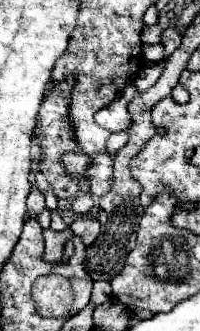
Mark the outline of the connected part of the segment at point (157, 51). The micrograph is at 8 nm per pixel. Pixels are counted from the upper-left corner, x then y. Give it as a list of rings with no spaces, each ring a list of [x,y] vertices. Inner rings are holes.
[[[162,43],[155,45],[143,44],[142,56],[147,61],[158,62],[164,60],[164,46]]]

